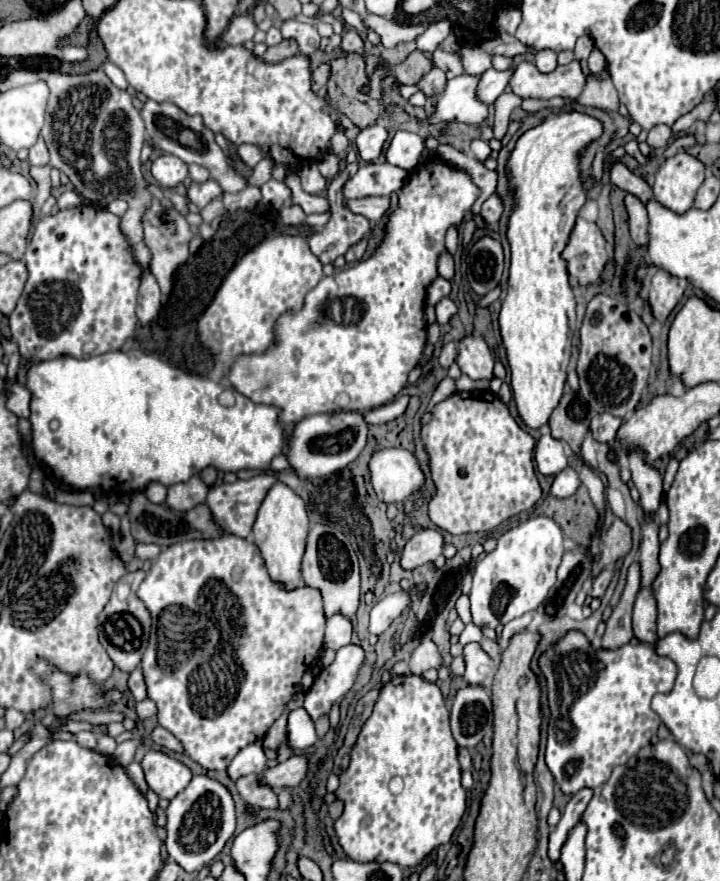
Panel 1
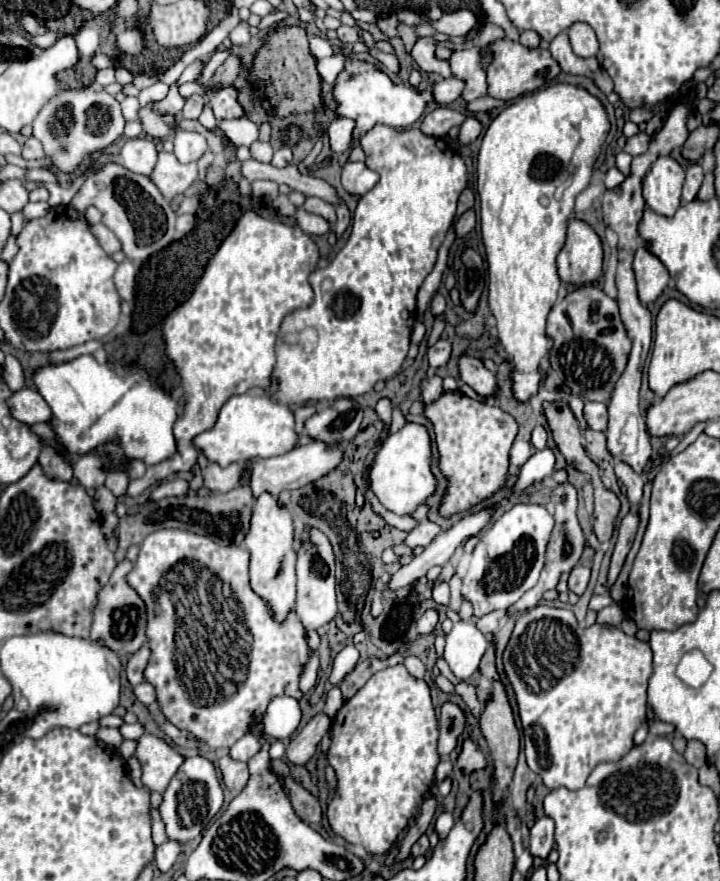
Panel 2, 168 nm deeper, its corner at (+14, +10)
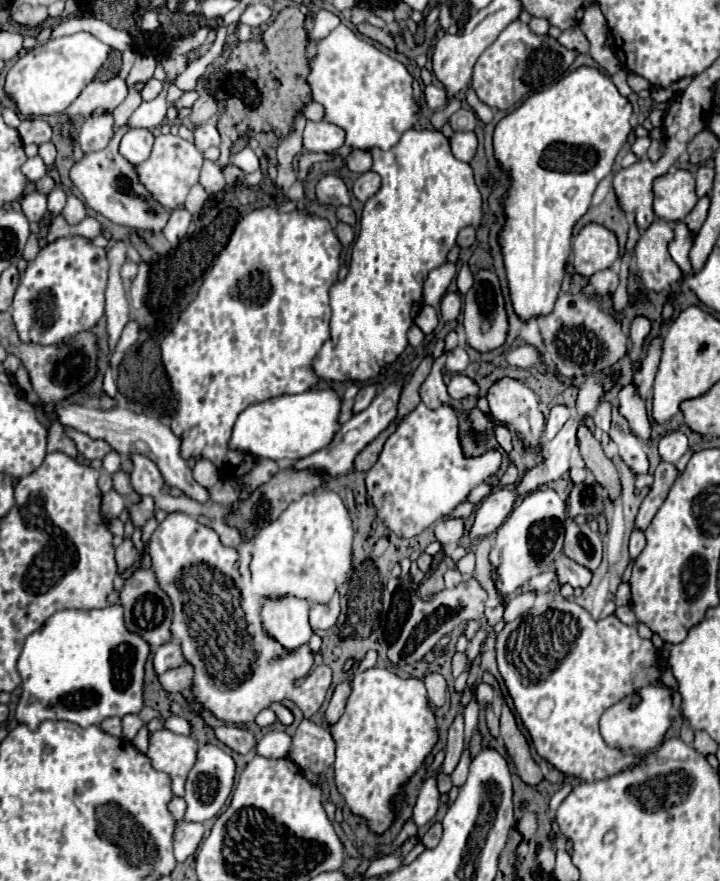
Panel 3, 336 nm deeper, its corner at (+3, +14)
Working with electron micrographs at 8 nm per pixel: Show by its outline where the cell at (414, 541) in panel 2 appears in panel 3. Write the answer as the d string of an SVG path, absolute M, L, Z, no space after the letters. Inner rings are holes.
M441 520L435 524L435 538L437 542L441 544L455 544L459 542L459 538L465 534L465 528L463 528L463 520Z

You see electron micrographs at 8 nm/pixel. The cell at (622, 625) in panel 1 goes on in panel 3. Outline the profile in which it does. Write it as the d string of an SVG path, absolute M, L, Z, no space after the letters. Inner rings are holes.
M661 462L657 466L657 470L655 470L655 482L653 482L649 494L645 496L645 500L643 500L641 508L639 508L639 514L635 518L635 528L637 530L645 530L651 524L653 516L657 514L659 506L663 504L663 500L665 500L669 488L671 488L673 480L677 478L677 474L679 474L677 468L673 464L669 464L669 462Z

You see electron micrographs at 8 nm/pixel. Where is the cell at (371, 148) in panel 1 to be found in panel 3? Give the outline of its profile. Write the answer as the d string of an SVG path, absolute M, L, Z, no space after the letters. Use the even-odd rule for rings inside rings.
M307 122L303 148L309 152L335 152L345 144L345 130L331 122Z

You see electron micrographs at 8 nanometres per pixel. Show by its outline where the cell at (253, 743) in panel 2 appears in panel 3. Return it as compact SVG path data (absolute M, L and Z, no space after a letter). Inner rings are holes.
M267 732L255 746L255 752L265 758L283 758L291 748L291 738L285 732Z

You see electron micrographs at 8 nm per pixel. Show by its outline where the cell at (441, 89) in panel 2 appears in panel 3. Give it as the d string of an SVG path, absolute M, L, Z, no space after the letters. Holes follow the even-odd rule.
M429 84L425 88L425 100L427 100L429 108L433 108L433 110L441 110L449 102L445 88L443 86L433 86L433 84Z

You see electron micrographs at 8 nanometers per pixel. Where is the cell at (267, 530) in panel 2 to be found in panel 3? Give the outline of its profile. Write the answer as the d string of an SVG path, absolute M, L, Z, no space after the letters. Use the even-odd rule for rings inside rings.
M295 596L265 598L261 618L265 632L269 632L289 650L309 642L313 634L309 626L309 602Z

